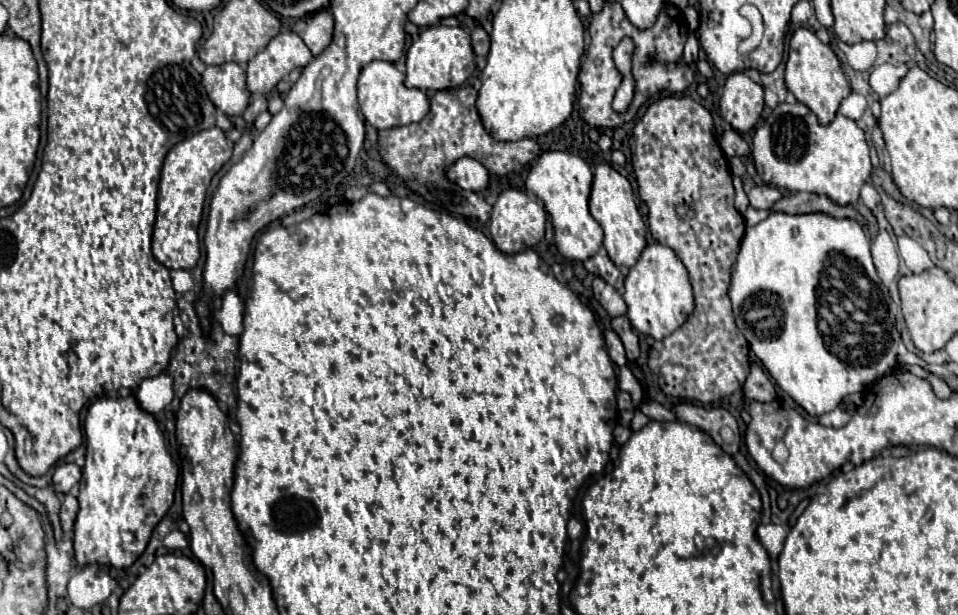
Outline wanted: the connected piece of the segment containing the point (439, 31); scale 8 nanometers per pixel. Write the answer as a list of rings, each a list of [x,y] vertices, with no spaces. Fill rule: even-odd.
[[[429,26],[423,28],[419,40],[407,50],[407,88],[419,90],[447,90],[463,84],[475,70],[475,56],[471,48],[471,38],[463,28],[451,26]]]

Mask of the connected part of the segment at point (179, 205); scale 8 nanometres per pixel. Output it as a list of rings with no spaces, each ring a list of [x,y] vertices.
[[[209,128],[193,134],[191,138],[175,144],[165,156],[159,196],[157,196],[157,218],[153,226],[151,250],[153,256],[165,268],[191,270],[199,260],[199,236],[197,228],[203,214],[205,192],[211,178],[221,170],[221,166],[231,158],[231,148],[221,128]]]

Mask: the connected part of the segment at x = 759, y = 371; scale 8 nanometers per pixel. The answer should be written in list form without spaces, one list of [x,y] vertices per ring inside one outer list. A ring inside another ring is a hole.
[[[751,364],[751,372],[743,386],[743,392],[747,400],[757,400],[757,402],[771,402],[777,396],[773,382],[759,364]]]

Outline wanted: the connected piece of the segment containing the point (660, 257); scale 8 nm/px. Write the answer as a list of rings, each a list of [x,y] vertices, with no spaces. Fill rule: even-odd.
[[[649,244],[641,252],[637,264],[629,270],[625,278],[623,300],[627,304],[627,316],[631,326],[655,340],[661,340],[673,334],[693,312],[693,290],[689,284],[689,276],[677,254],[663,244]]]

